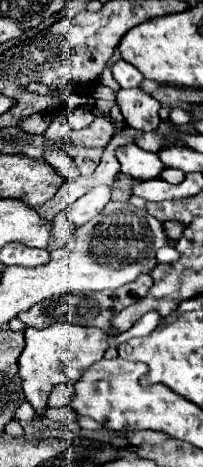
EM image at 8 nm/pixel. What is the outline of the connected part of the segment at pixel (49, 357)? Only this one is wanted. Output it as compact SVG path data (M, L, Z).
M150 311L135 322L131 329L117 337L107 337L97 327L81 327L75 323L55 323L45 329L25 329L25 349L19 357L19 375L23 379L25 399L35 409L35 419L43 419L47 409L47 395L57 383L77 383L87 367L103 357L109 347L117 348L121 343L135 337L143 337L154 331L161 322L156 311Z

